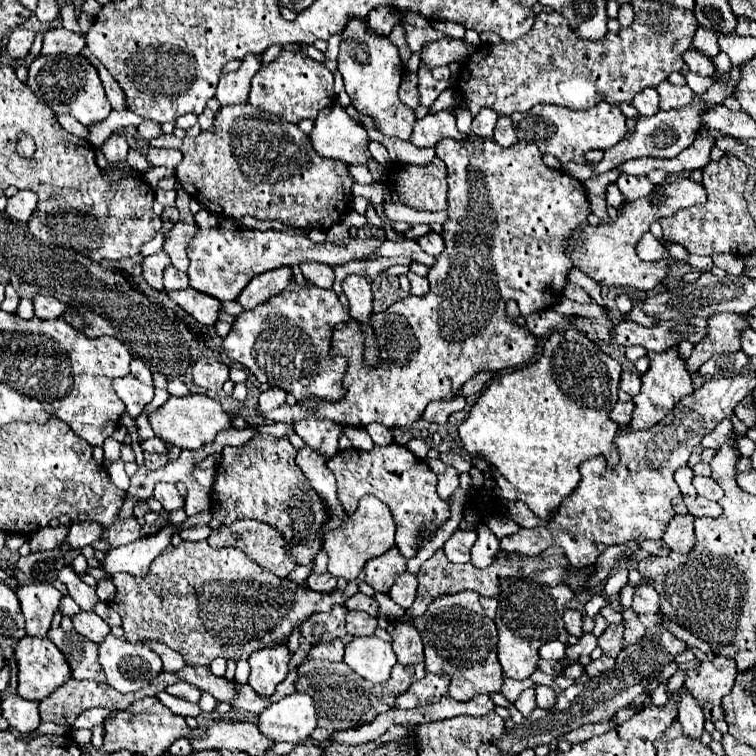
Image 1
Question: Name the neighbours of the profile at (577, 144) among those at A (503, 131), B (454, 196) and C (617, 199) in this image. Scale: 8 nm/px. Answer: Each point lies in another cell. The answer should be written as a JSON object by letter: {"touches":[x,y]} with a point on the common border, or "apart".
{"A":{"touches":[514,128]},"B":{"touches":[534,143]},"C":"apart"}

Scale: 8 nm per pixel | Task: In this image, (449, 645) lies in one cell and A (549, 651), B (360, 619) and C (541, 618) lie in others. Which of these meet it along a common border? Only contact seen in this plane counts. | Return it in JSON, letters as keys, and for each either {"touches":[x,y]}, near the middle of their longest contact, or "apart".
{"A":"apart","B":"apart","C":{"touches":[496,649]}}

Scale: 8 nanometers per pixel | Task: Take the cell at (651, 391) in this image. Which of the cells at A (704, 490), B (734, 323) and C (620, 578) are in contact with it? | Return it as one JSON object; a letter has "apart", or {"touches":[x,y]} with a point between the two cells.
{"A":"apart","B":{"touches":[686,367]},"C":"apart"}

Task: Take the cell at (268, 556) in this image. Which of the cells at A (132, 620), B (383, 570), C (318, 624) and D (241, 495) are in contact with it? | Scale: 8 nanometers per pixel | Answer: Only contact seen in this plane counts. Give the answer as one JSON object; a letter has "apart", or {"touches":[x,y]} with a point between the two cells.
{"A":{"touches":[248,557]},"B":"apart","C":"apart","D":{"touches":[269,526]}}

